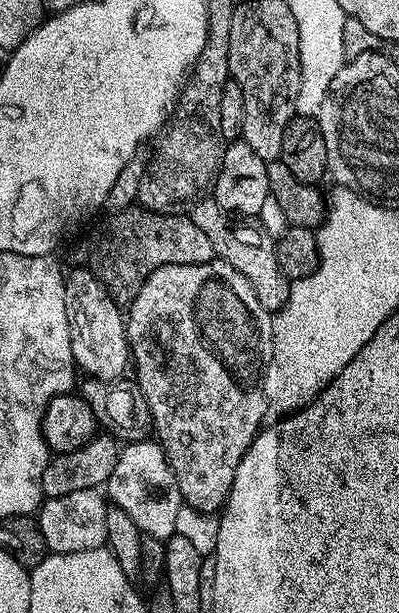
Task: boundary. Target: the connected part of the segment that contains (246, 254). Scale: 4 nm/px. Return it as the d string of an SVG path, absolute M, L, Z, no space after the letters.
M207 199L202 205L193 207L191 206L188 211L190 220L208 236L208 241L212 241L215 256L244 273L256 297L260 297L260 305L264 305L268 313L277 313L288 301L291 280L282 272L276 261L275 240L258 229L249 231L246 227L230 227L231 216L211 200Z

